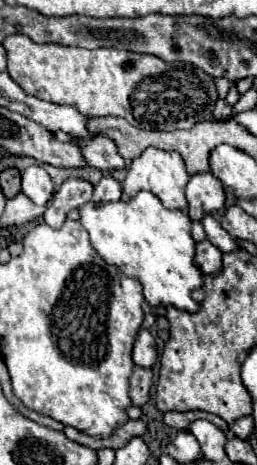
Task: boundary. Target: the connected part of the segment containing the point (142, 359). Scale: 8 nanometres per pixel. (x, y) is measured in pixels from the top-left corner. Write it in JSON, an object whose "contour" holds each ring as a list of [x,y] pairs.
{"contour":[[[140,330],[140,334],[136,336],[134,342],[134,350],[132,350],[132,360],[136,366],[144,366],[144,368],[152,368],[156,362],[156,342],[152,338],[152,334],[148,330]]]}

